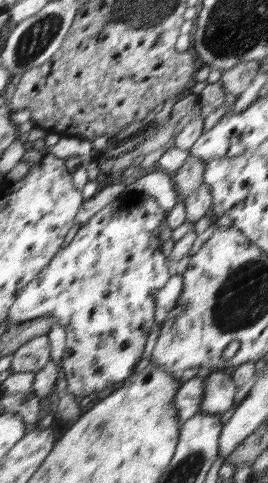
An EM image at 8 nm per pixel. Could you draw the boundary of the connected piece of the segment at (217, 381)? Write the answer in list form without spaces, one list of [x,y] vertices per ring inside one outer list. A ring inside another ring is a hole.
[[[215,371],[205,378],[205,393],[199,412],[221,413],[234,405],[237,389],[232,378],[221,371]]]

